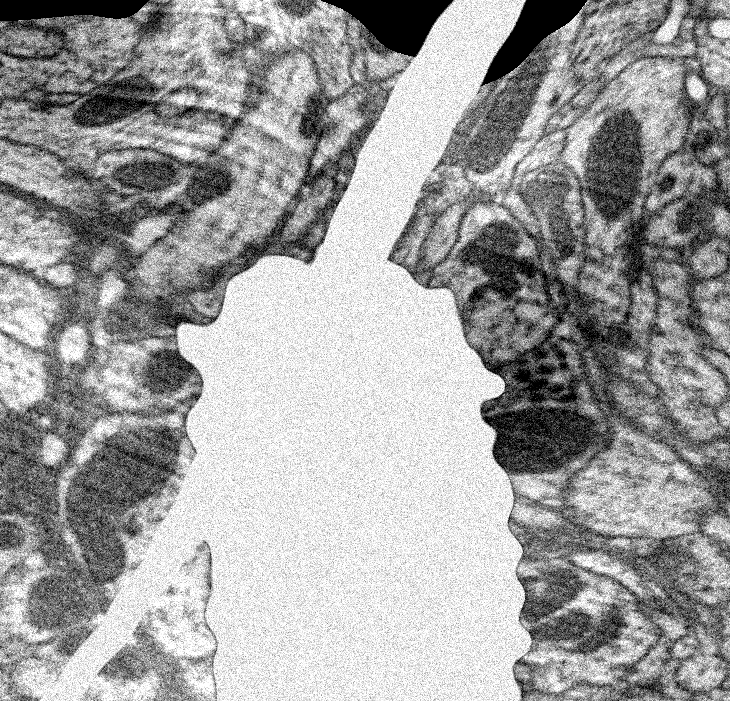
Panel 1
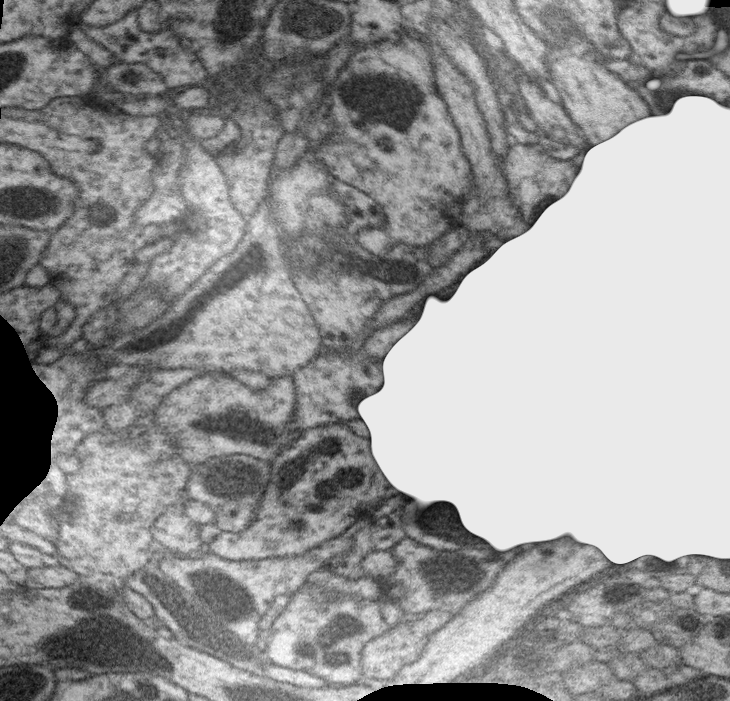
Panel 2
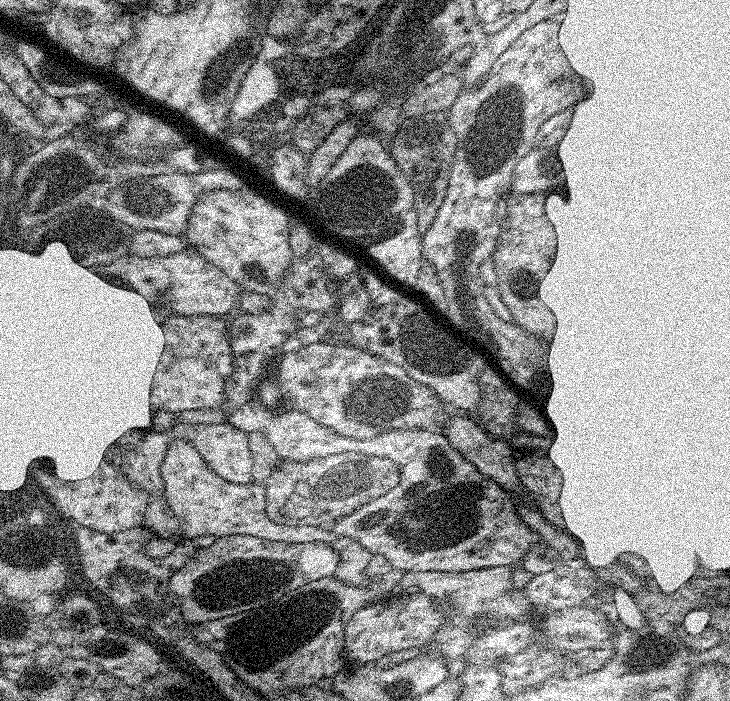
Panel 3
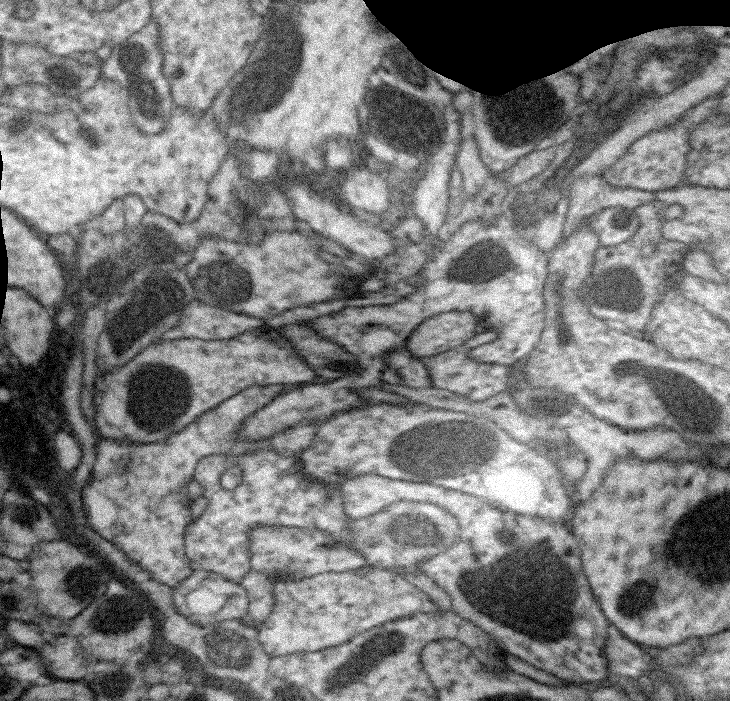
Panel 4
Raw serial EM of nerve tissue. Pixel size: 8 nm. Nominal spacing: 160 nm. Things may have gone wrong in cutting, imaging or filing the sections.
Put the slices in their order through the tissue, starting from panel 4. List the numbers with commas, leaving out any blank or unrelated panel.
4, 3, 1, 2

